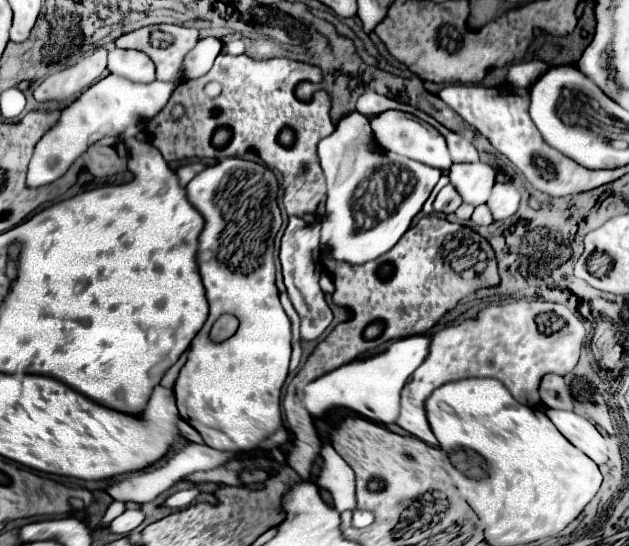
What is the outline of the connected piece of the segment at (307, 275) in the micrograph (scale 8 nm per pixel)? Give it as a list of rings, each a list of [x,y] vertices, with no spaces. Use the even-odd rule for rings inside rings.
[[[289,216],[287,228],[281,238],[281,266],[283,266],[283,280],[287,294],[301,318],[301,338],[303,340],[315,340],[319,338],[325,328],[333,320],[333,312],[325,302],[325,294],[319,288],[319,274],[321,274],[321,262],[319,262],[319,222],[305,222],[299,216]]]

